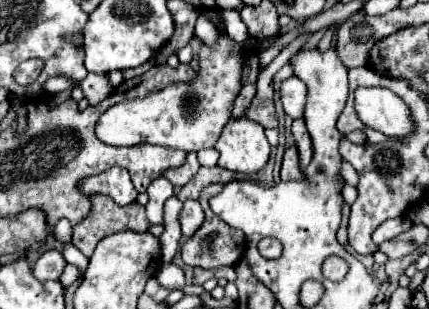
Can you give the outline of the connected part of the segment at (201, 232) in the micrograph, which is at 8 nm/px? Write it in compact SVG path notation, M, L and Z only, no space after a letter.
M216 183L206 186L202 192L200 192L200 198L198 202L202 204L204 208L204 224L198 228L198 232L194 232L194 236L190 236L184 244L182 244L182 260L188 264L188 266L200 266L200 268L206 268L206 270L212 270L212 268L218 268L218 266L234 266L242 256L244 256L244 250L246 250L246 238L244 238L244 232L242 230L236 230L232 226L228 226L224 220L220 220L210 208L208 208L208 198L216 192L220 192L224 184Z

